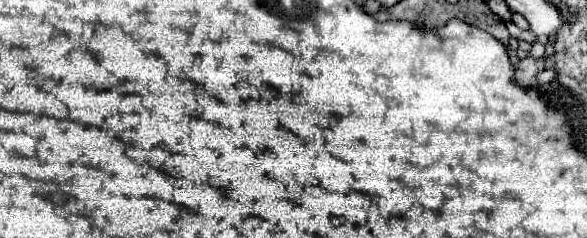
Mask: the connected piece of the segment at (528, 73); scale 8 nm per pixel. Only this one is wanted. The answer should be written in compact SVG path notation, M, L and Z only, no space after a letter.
M512 58L514 66L516 66L516 82L520 86L536 86L536 76L538 72L544 70L544 58L524 58L524 60L518 60L518 58Z

